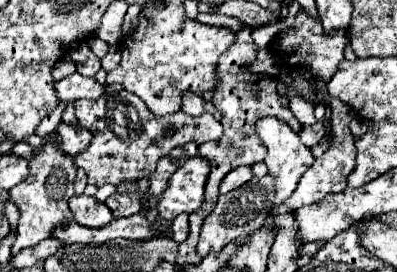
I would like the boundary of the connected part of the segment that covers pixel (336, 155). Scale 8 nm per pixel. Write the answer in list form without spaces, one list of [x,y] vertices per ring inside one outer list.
[[[330,97],[330,109],[332,109],[332,117],[330,117],[330,133],[332,133],[332,143],[328,147],[328,151],[318,157],[314,161],[314,165],[302,175],[300,183],[298,183],[298,189],[278,207],[274,207],[272,211],[274,213],[288,213],[288,211],[294,211],[294,209],[300,209],[302,205],[310,205],[314,201],[320,201],[322,197],[330,195],[330,193],[340,193],[342,189],[346,189],[346,181],[348,181],[348,175],[350,171],[354,169],[354,163],[356,163],[356,145],[354,145],[354,135],[350,133],[350,121],[356,117],[354,109],[350,109],[348,105],[344,105],[342,101]]]

